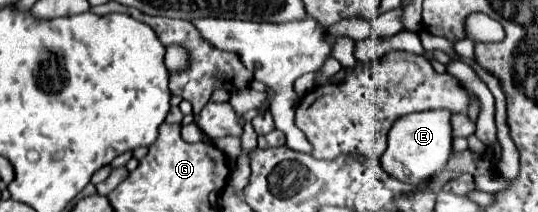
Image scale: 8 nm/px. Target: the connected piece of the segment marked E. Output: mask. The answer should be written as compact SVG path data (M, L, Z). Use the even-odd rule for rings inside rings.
M425 110L399 118L389 132L389 146L381 158L385 172L401 182L419 186L431 176L443 170L453 148L451 134L451 112L449 110Z

